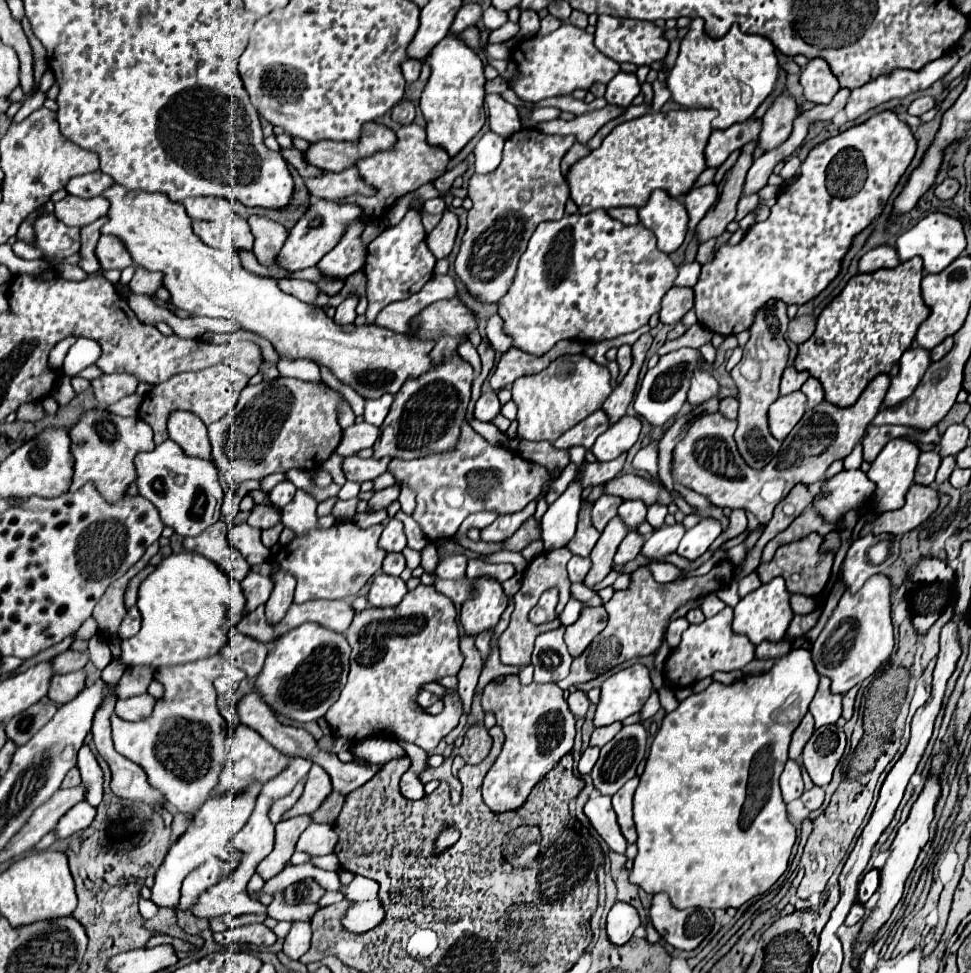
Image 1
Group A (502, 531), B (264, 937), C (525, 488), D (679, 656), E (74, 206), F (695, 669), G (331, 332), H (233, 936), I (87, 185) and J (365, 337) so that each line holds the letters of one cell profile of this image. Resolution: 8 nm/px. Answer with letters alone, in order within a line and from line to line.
A
B H
C
D F
E
G J
I

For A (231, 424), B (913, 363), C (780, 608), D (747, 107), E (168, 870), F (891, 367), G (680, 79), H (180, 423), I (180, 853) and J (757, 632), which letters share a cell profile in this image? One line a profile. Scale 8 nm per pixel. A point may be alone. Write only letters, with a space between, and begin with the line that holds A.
A
B
C J
D G
E I
F
H

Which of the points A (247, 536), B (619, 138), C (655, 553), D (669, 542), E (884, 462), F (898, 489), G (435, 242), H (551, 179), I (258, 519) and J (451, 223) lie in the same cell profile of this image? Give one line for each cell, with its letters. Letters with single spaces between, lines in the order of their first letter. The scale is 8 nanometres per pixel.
A
B
C D
E F
G J
H
I

